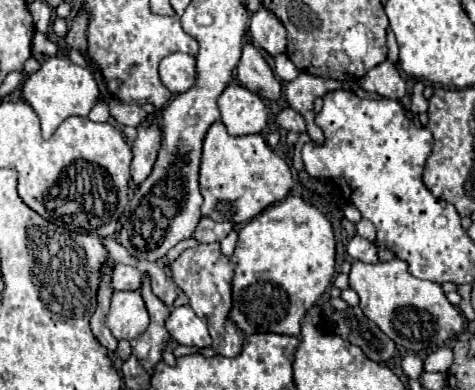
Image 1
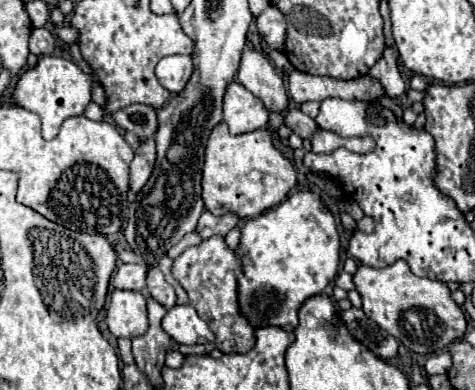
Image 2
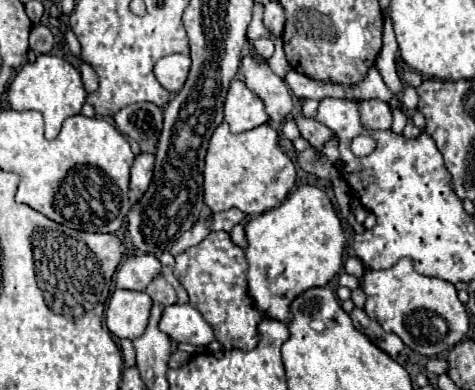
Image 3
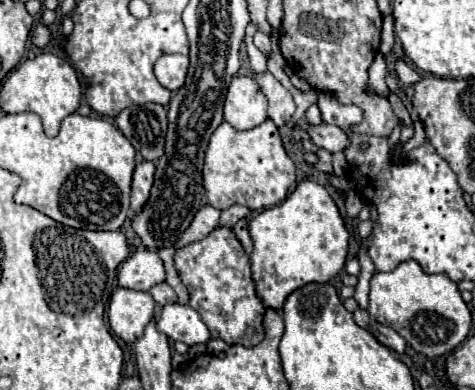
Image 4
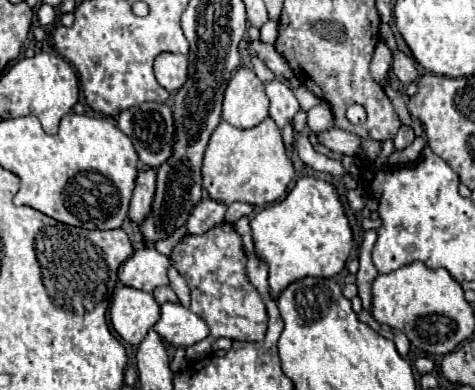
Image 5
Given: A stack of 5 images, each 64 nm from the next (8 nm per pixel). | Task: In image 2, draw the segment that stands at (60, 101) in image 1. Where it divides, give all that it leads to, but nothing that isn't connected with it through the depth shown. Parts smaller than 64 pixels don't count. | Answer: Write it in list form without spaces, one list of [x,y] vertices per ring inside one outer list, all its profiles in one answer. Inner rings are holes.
[[[42,56],[34,68],[26,68],[18,78],[12,98],[16,106],[36,112],[44,124],[44,140],[52,140],[62,122],[70,116],[84,114],[92,100],[92,78],[84,74],[72,60],[60,56]]]

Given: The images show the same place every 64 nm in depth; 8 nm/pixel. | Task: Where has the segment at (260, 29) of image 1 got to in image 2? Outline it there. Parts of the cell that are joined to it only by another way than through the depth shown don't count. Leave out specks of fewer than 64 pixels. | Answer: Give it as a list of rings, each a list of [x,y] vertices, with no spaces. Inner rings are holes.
[[[270,4],[256,18],[256,26],[258,26],[258,32],[264,34],[264,40],[272,48],[276,48],[276,50],[282,50],[284,48],[284,40],[286,40],[286,20],[284,20],[284,14],[276,6]]]

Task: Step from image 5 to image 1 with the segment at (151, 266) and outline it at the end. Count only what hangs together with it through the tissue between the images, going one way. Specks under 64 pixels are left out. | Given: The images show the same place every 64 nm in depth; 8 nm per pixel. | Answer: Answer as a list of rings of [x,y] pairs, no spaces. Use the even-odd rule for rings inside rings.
[[[116,264],[112,272],[112,288],[114,290],[140,290],[142,272],[134,266]]]

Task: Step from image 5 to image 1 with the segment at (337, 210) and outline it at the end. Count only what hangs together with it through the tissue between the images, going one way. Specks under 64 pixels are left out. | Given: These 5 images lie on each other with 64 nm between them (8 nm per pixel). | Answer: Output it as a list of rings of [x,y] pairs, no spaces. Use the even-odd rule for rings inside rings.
[[[288,196],[286,200],[266,208],[252,218],[238,232],[238,244],[232,254],[236,272],[232,280],[232,320],[246,334],[276,332],[288,336],[300,336],[300,320],[310,306],[318,302],[322,292],[330,286],[336,272],[336,240],[332,222],[314,204],[302,196]]]

